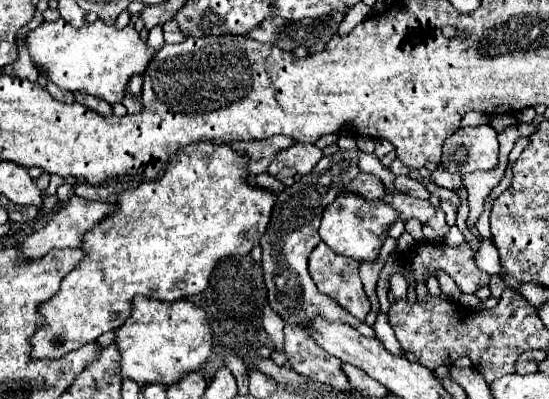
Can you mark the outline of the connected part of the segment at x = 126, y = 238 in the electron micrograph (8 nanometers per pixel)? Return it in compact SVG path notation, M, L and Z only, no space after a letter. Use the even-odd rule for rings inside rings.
M192 144L184 146L168 160L160 178L122 192L116 202L116 212L112 212L108 220L100 220L92 232L84 234L80 246L84 258L64 276L60 290L38 306L38 312L44 316L44 326L30 336L30 360L62 358L64 354L94 342L100 334L116 330L124 324L124 314L130 314L130 304L136 294L166 302L200 294L218 260L224 256L248 254L266 232L276 194L246 184L246 166L248 160L240 158L228 144Z

